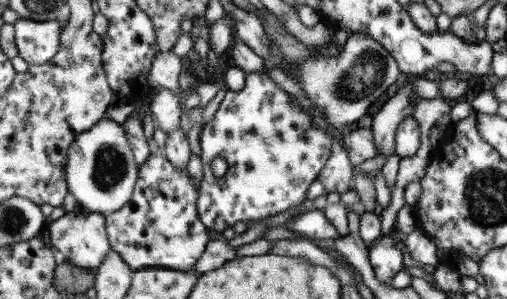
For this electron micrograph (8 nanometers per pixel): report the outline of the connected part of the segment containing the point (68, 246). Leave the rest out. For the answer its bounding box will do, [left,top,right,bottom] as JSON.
[45,206,112,274]

